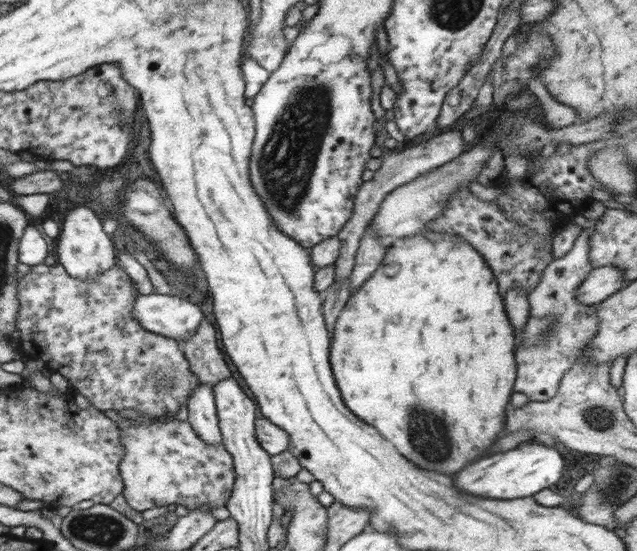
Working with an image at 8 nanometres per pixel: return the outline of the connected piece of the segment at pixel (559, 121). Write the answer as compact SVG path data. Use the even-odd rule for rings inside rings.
M538 78L531 79L527 87L537 97L540 105L543 106L545 121L550 129L559 129L575 124L577 111L573 107L563 105L553 99L541 80Z

